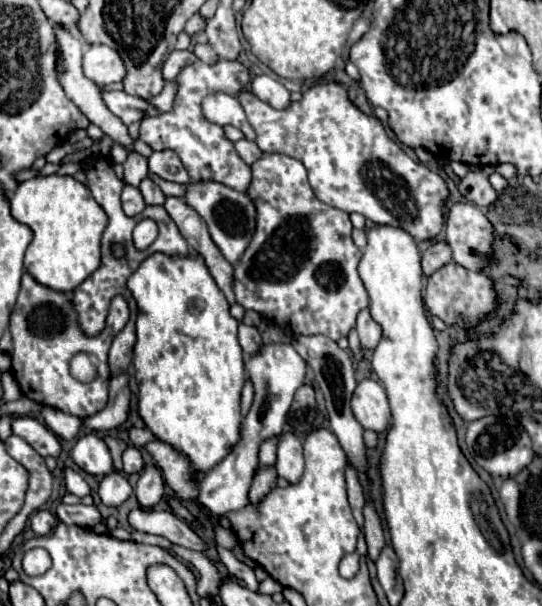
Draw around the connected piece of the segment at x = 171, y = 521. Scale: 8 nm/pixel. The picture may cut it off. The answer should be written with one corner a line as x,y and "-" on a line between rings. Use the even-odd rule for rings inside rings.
137,508
129,514
129,524
139,532
163,536
173,544
179,544
197,552
203,552
207,548
205,542
197,536
197,532
187,522
177,518
173,512

